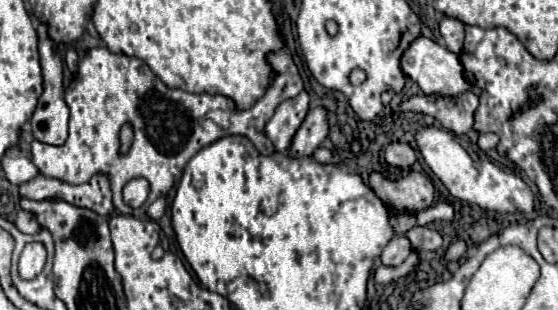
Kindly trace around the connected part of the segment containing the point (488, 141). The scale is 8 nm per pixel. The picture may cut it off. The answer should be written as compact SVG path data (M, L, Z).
M488 132L488 134L480 134L480 138L478 138L478 146L480 146L482 150L490 150L490 148L496 148L496 146L498 146L498 142L500 142L500 136L498 136L498 134L494 134L494 132Z

